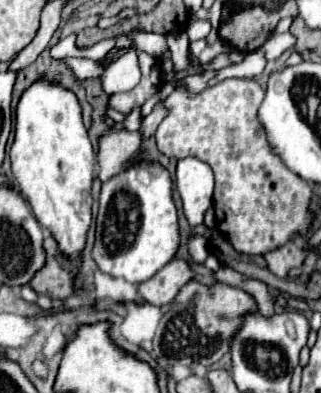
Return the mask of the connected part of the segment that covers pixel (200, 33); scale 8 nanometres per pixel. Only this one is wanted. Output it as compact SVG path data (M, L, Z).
M197 20L187 28L186 33L189 41L204 39L210 33L212 25L206 20Z

